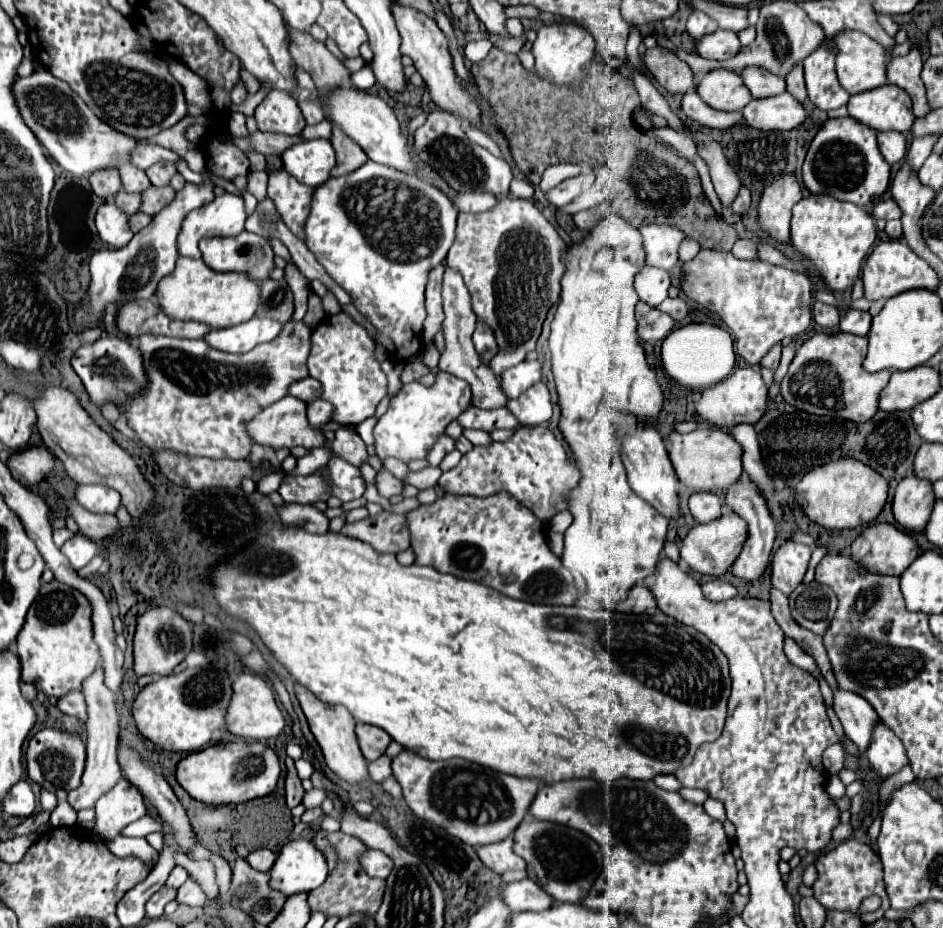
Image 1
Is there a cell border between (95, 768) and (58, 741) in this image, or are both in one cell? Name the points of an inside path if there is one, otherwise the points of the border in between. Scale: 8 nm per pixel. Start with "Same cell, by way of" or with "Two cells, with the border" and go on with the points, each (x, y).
Two cells, with the border (77, 812), (74, 808), (71, 808), (70, 802), (67, 802), (67, 794), (81, 785), (81, 778), (84, 774), (87, 759), (86, 740)

